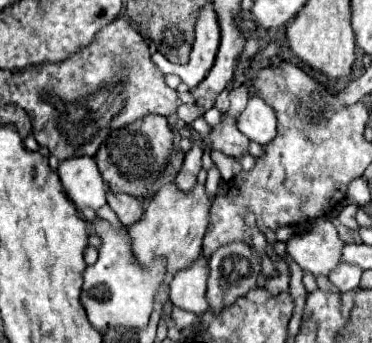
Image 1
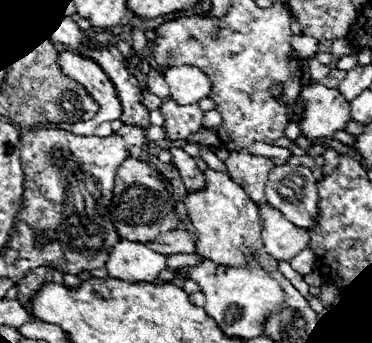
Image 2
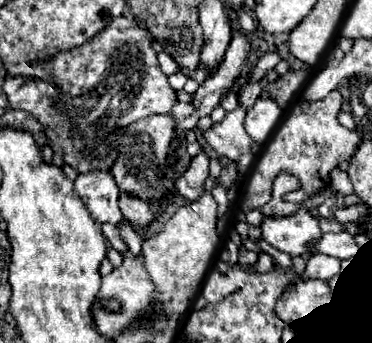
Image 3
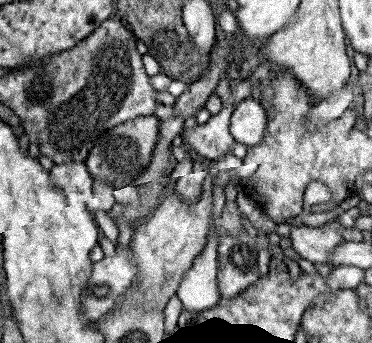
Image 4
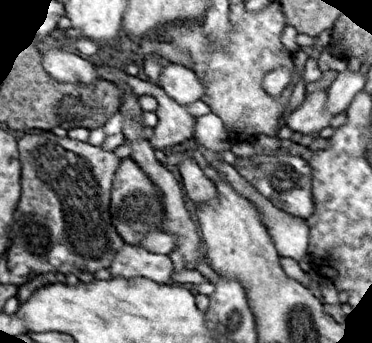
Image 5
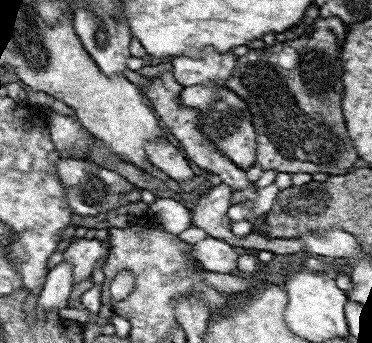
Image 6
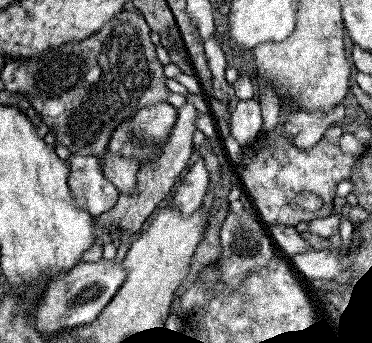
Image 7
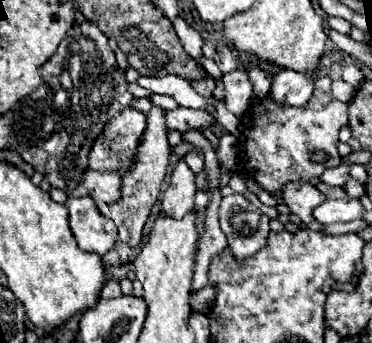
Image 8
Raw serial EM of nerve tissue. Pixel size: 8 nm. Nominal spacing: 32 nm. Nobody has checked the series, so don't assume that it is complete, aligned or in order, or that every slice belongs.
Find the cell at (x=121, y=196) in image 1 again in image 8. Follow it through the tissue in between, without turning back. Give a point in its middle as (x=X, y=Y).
(x=104, y=186)

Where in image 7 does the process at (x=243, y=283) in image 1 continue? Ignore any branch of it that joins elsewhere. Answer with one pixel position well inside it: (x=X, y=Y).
(x=246, y=249)

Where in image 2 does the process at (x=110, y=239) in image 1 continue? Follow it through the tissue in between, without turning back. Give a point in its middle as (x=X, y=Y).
(x=241, y=301)

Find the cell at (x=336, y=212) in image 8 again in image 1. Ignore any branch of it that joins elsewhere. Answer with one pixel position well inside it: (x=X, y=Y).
(x=368, y=257)

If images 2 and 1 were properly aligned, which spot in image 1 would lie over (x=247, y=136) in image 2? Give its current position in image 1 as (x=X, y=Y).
(x=251, y=200)

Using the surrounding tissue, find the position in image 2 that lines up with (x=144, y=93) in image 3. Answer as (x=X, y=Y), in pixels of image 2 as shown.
(x=94, y=164)

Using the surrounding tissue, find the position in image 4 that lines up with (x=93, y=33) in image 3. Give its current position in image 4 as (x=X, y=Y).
(x=82, y=37)

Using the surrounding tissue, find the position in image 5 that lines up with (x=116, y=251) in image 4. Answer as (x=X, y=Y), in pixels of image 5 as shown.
(x=211, y=282)

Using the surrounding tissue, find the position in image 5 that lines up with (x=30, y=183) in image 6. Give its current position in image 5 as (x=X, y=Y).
(x=340, y=202)

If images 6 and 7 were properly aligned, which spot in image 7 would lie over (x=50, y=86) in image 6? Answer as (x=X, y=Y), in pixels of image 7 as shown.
(x=158, y=322)

